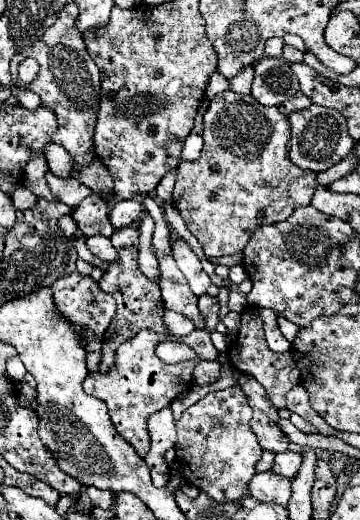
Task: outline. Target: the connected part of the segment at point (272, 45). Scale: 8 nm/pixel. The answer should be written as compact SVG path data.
M280 37L268 39L266 41L266 55L268 57L280 57L282 55L282 47L284 47L284 41Z

